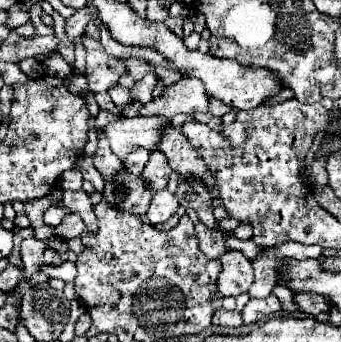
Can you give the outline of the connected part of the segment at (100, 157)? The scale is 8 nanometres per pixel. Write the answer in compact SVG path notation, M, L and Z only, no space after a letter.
M97 131L97 135L99 135L99 147L93 155L93 165L103 175L103 179L109 181L111 177L115 177L115 173L125 173L125 165L123 161L119 161L119 157L111 153L107 145L107 137L101 131Z

